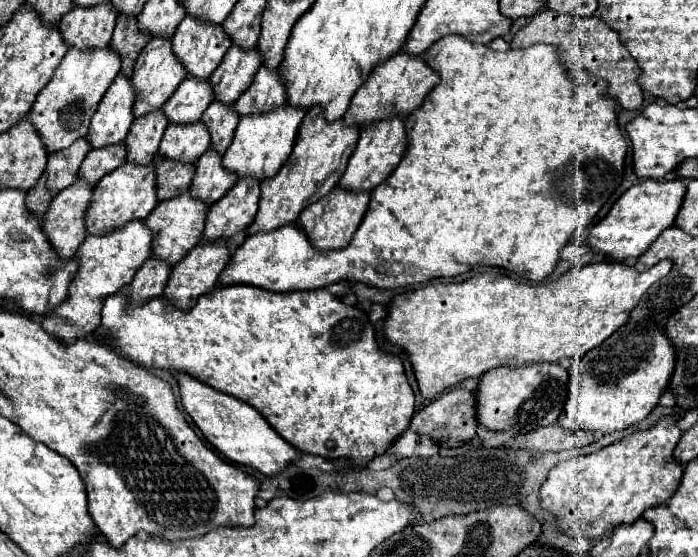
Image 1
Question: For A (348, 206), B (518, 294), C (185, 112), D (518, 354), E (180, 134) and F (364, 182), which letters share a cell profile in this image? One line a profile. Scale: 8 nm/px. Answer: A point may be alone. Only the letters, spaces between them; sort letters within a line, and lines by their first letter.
A
B D
C
E
F

